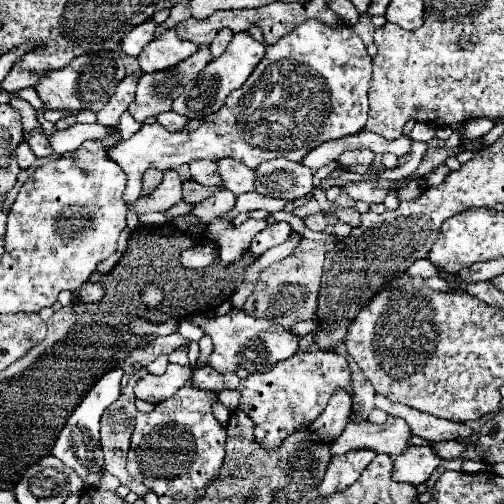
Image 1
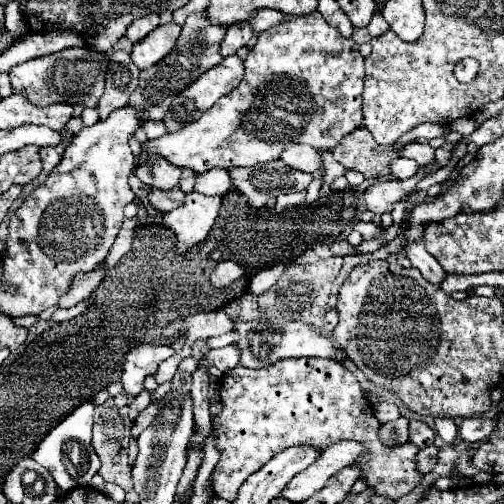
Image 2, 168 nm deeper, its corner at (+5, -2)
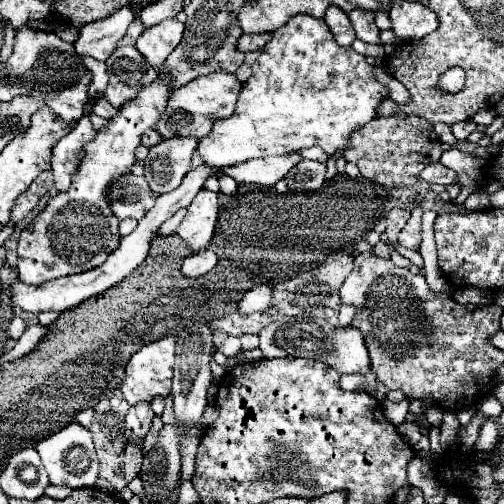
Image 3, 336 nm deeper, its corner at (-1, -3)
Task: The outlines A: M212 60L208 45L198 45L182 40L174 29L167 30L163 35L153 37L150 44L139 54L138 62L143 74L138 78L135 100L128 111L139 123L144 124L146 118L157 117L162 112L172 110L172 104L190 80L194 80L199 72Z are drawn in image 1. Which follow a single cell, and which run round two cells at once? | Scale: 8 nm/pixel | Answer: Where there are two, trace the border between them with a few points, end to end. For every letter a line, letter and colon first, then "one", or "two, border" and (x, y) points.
A: two, border (199, 45), (193, 53), (179, 63), (166, 69), (143, 73)

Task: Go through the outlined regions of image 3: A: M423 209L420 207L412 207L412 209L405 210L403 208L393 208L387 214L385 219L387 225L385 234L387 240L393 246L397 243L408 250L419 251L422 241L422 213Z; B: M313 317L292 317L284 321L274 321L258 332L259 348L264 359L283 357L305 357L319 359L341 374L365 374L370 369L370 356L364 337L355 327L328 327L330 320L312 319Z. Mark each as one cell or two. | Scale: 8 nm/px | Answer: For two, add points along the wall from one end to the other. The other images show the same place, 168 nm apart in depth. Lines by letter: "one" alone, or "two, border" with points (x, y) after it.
A: two, border (411, 209), (405, 224), (398, 233), (397, 242)
B: one

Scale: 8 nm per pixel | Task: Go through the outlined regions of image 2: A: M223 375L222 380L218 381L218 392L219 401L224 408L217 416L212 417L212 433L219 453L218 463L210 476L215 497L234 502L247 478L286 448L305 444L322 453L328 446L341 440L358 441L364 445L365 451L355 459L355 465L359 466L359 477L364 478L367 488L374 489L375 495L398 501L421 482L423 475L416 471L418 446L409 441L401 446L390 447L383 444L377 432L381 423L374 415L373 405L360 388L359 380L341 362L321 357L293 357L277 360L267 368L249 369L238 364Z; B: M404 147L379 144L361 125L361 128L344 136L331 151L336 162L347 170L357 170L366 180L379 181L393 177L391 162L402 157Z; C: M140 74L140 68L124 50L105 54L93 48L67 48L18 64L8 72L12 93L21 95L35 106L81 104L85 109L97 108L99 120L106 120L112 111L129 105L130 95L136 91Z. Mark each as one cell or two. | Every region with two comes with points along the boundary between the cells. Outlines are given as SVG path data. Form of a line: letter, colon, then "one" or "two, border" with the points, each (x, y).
A: one
B: one
C: two, border (106, 54), (107, 66), (105, 68), (103, 91), (97, 101), (97, 107)

